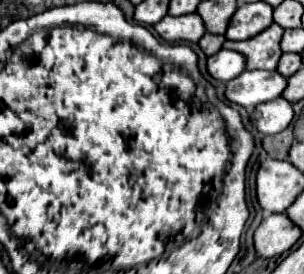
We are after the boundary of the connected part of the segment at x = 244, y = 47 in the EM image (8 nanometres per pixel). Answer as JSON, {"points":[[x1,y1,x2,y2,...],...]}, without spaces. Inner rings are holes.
{"points":[[276,24,260,32,258,36,244,40,244,42,230,42,226,40,222,48,240,52,246,58,246,70,276,70,276,64,282,56,280,38,284,30]]}

